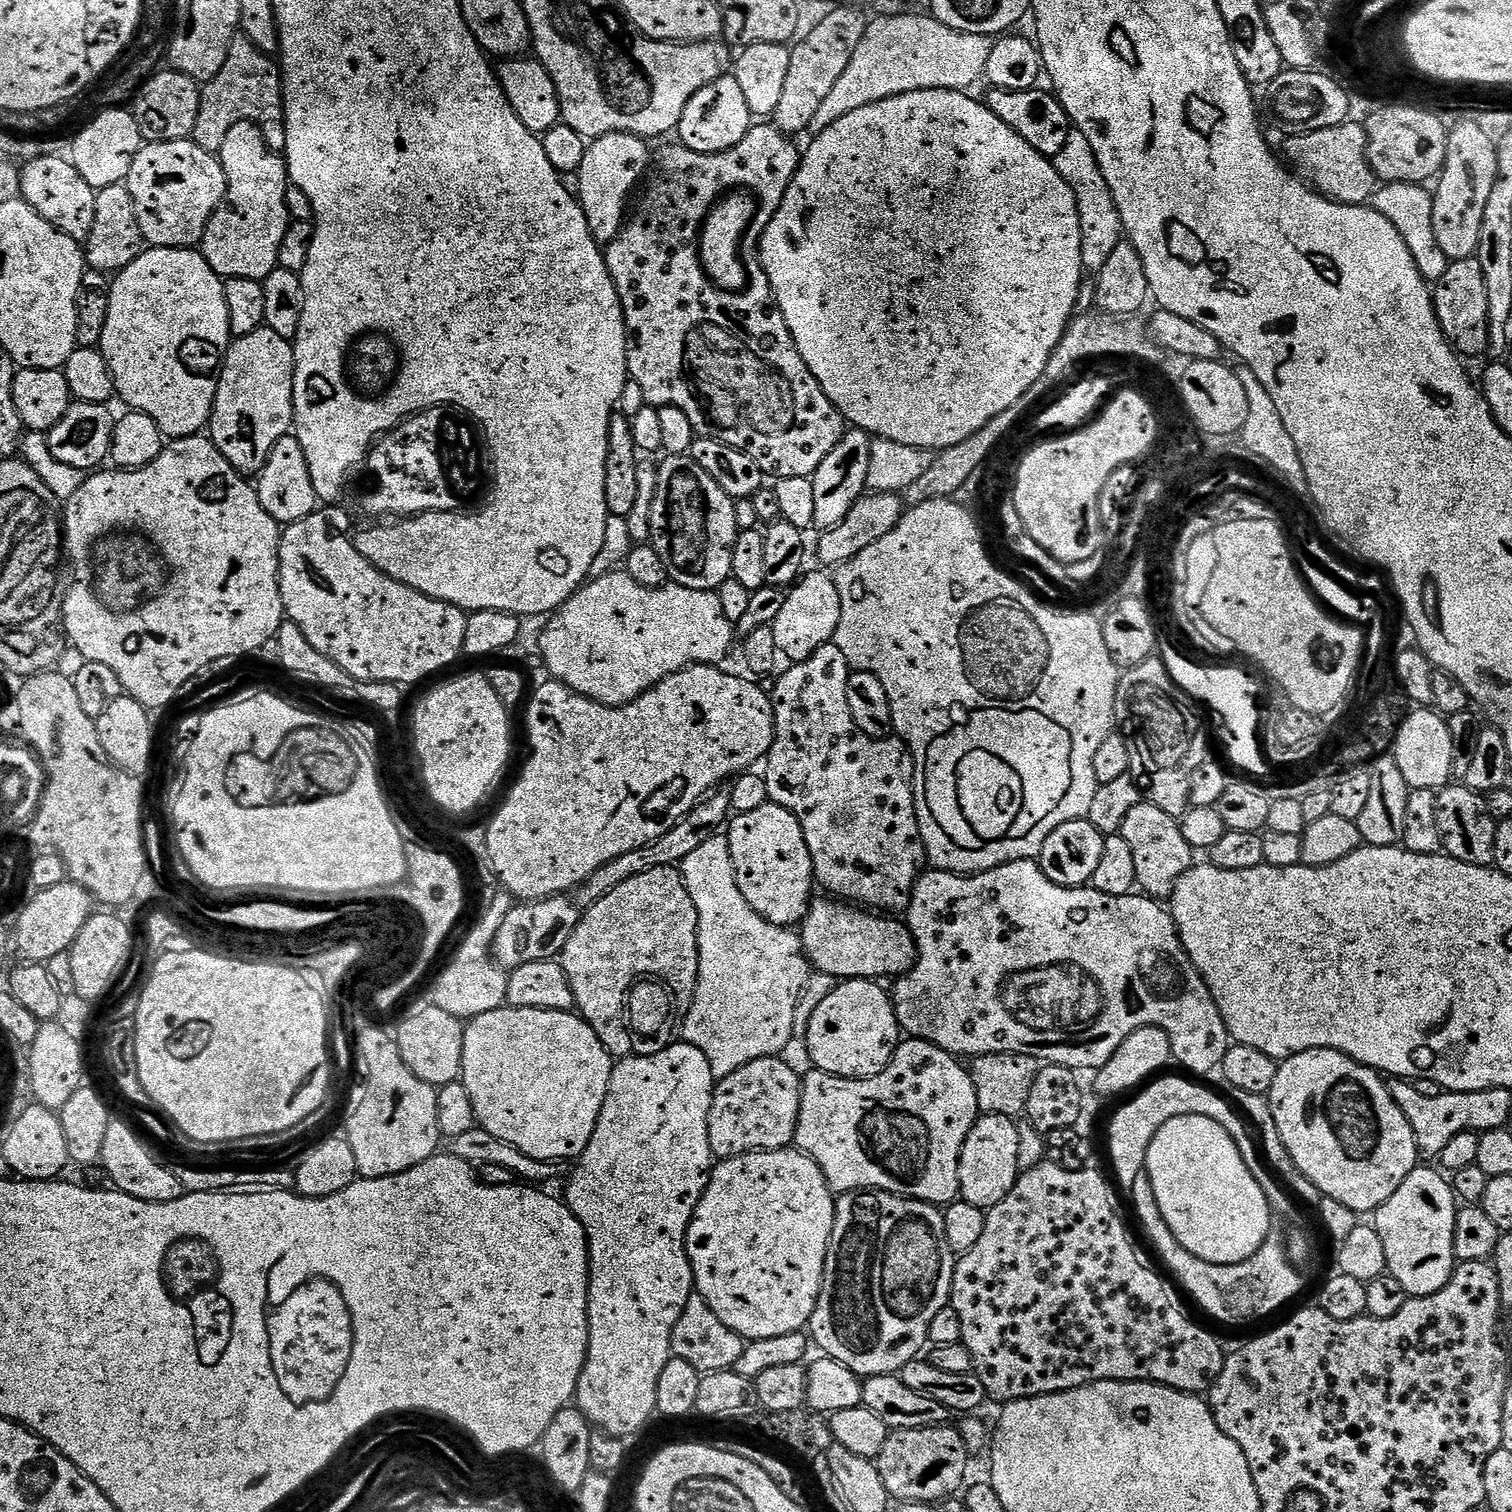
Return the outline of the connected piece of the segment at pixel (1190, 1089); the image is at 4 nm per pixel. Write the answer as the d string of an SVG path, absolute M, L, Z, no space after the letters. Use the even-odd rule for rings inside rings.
M1161 1075L1143 1087L1130 1102L1120 1107L1110 1120L1108 1126L1108 1154L1112 1168L1118 1180L1117 1185L1123 1193L1131 1193L1135 1179L1147 1169L1149 1146L1154 1134L1173 1118L1204 1117L1211 1121L1222 1122L1222 1115L1237 1115L1237 1109L1212 1089L1195 1079L1188 1080L1182 1076Z

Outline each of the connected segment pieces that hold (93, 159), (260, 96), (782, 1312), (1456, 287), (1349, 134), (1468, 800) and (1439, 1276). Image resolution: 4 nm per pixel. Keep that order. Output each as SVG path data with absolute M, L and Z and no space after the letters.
M108 106L103 110L105 112L101 116L94 117L77 134L70 153L71 162L78 174L82 174L82 178L86 178L86 182L90 182L90 186L97 190L125 183L130 166L134 166L134 158L142 147L138 122L131 111L120 106Z
M237 34L226 54L226 62L222 62L222 70L218 70L216 77L203 85L198 106L198 122L194 122L191 139L195 140L198 146L202 146L202 150L213 154L219 153L222 141L230 131L230 126L238 126L238 122L247 120L260 125L266 142L274 151L283 153L289 147L290 124L286 119L284 82L277 61L269 53L258 50L258 46L250 42L250 38Z
M795 1146L769 1152L747 1152L741 1156L731 1156L728 1160L719 1161L708 1176L708 1185L694 1210L692 1221L688 1227L688 1257L692 1267L695 1291L702 1298L706 1298L710 1310L714 1310L714 1314L718 1314L718 1318L722 1318L722 1322L726 1322L726 1326L730 1326L730 1330L743 1336L745 1341L758 1338L779 1338L781 1334L804 1332L811 1325L812 1315L820 1297L828 1243L830 1242L830 1234L834 1230L836 1201L837 1197L826 1182L818 1162L814 1162L814 1158L810 1158Z
M1475 258L1451 261L1445 274L1434 284L1434 299L1438 322L1457 353L1464 358L1485 355L1488 352L1490 302L1486 302L1486 278L1482 278L1480 263Z
M1345 122L1326 130L1287 137L1283 141L1282 156L1291 171L1321 196L1327 196L1338 204L1367 205L1378 188L1378 181L1368 165L1368 135L1363 123L1352 123Z
M1450 782L1436 792L1434 815L1438 822L1438 834L1442 838L1442 849L1458 862L1470 862L1470 866L1489 867L1494 861L1494 838L1497 820L1490 814L1490 806L1485 793L1476 792L1463 782Z
M1417 1166L1374 1213L1376 1233L1386 1249L1387 1275L1398 1278L1409 1297L1429 1296L1442 1290L1458 1267L1454 1254L1458 1197L1452 1191L1449 1177L1433 1168Z

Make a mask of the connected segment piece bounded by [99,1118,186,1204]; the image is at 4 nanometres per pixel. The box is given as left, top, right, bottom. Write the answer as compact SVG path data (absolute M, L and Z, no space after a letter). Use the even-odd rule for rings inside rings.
M114 1118L106 1126L106 1138L102 1145L99 1163L104 1164L104 1172L112 1179L111 1187L118 1192L130 1194L142 1202L174 1202L186 1195L182 1182L178 1182L175 1171L167 1168L150 1149L144 1145L145 1137L135 1132L126 1121Z

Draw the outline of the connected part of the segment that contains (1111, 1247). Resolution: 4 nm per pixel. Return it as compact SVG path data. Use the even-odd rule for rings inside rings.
M1045 1162L1021 1172L1014 1182L1014 1190L1010 1190L1010 1194L1006 1194L1006 1198L1002 1198L998 1206L987 1209L986 1227L982 1229L982 1238L978 1238L974 1250L963 1253L956 1261L950 1306L958 1314L958 1322L962 1322L960 1343L966 1346L966 1350L970 1350L972 1371L976 1373L982 1386L986 1386L989 1401L1007 1402L1025 1400L1031 1396L1049 1396L1055 1392L1069 1392L1087 1384L1097 1384L1100 1380L1144 1380L1148 1384L1164 1384L1179 1392L1204 1394L1216 1381L1218 1374L1222 1374L1225 1349L1220 1349L1219 1342L1202 1325L1195 1324L1188 1317L1188 1312L1180 1301L1181 1293L1177 1285L1167 1275L1159 1276L1150 1265L1144 1264L1119 1210L1116 1209L1117 1189L1111 1184L1112 1189L1107 1178L1102 1173L1095 1172L1094 1168L1089 1166L1070 1170L1059 1162Z

